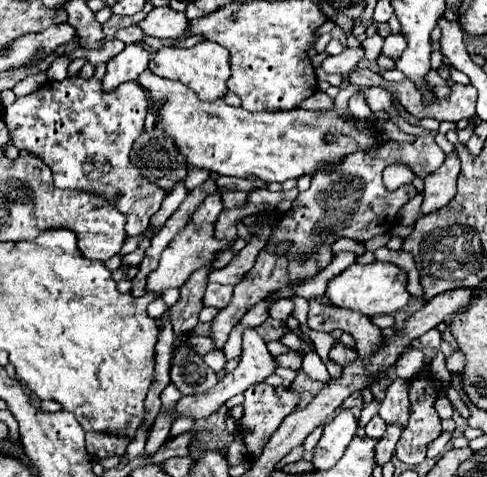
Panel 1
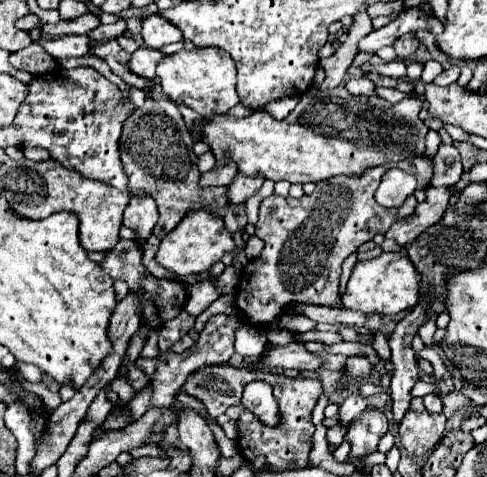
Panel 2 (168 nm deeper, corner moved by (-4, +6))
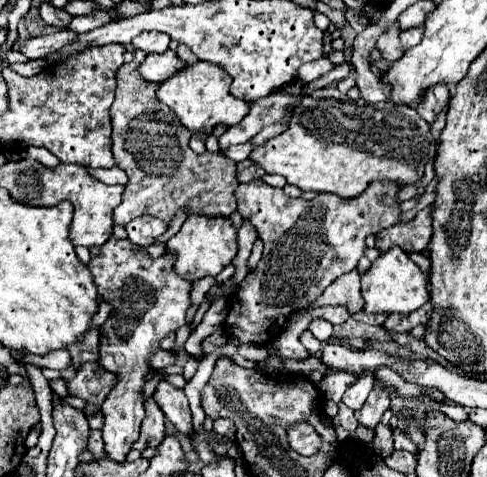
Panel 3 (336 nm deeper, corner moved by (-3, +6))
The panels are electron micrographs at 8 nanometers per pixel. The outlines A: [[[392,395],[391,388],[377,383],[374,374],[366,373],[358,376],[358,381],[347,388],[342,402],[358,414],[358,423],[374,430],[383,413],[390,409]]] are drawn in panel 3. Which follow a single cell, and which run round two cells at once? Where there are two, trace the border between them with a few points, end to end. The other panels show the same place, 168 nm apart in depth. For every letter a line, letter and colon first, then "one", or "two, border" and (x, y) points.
A: two, border (377, 383), (370, 390), (362, 406), (356, 412)

